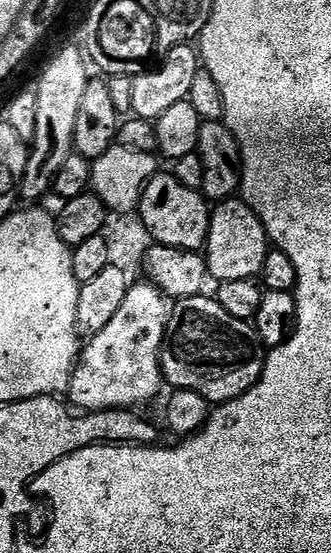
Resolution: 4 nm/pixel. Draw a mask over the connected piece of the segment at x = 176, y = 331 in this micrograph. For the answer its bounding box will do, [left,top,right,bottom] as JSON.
[159,293,268,405]

